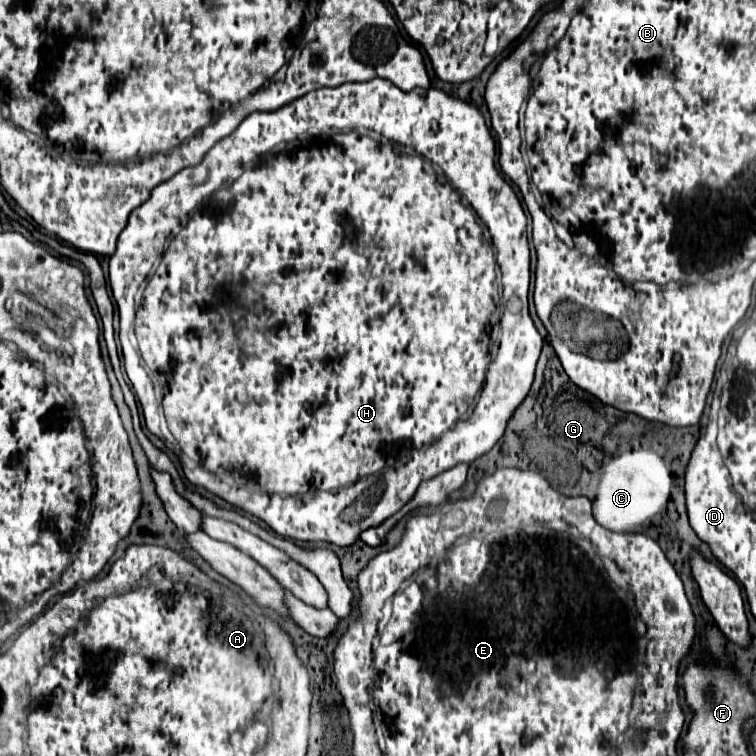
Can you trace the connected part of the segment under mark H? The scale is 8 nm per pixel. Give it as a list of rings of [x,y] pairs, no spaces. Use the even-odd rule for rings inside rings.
[[[371,79],[371,81],[367,81],[367,83],[343,83],[343,85],[339,85],[339,87],[335,87],[335,89],[317,89],[317,90],[315,90],[315,91],[311,91],[311,92],[309,92],[309,93],[307,93],[307,95],[303,95],[303,97],[301,97],[301,99],[295,99],[295,101],[291,101],[291,103],[287,103],[287,105],[283,105],[283,109],[277,109],[277,111],[275,111],[275,113],[251,113],[251,117],[245,117],[245,119],[243,119],[243,125],[241,125],[241,127],[239,127],[239,129],[237,129],[237,131],[235,131],[235,133],[231,133],[231,137],[225,137],[225,139],[223,139],[223,141],[219,141],[219,143],[217,143],[217,145],[215,145],[215,149],[211,149],[211,153],[207,153],[207,157],[203,157],[203,161],[201,161],[201,163],[199,163],[199,165],[195,165],[195,167],[191,167],[191,169],[181,169],[181,171],[179,171],[179,173],[177,173],[177,175],[175,175],[175,177],[171,177],[171,181],[165,181],[165,183],[163,183],[163,185],[157,185],[157,187],[155,187],[155,189],[153,189],[153,193],[151,193],[151,197],[149,197],[149,201],[145,201],[145,203],[143,203],[143,205],[141,205],[141,207],[139,207],[139,209],[135,209],[135,213],[131,213],[131,217],[129,217],[129,223],[127,223],[127,229],[123,229],[123,233],[121,233],[121,235],[119,235],[119,241],[117,241],[117,251],[115,251],[115,253],[113,253],[113,255],[111,255],[111,261],[109,261],[109,285],[110,285],[110,287],[111,287],[111,290],[112,290],[112,293],[113,293],[113,297],[115,297],[115,301],[117,301],[117,305],[119,305],[119,315],[121,315],[121,345],[123,345],[123,365],[124,365],[124,369],[125,369],[125,372],[126,372],[126,374],[127,374],[127,377],[128,377],[128,379],[129,379],[129,381],[130,381],[130,383],[131,383],[131,385],[132,385],[132,390],[133,390],[133,393],[135,393],[135,397],[137,397],[137,399],[139,399],[139,403],[141,403],[141,407],[143,407],[143,415],[145,415],[145,425],[147,425],[147,429],[149,429],[149,431],[151,431],[151,433],[153,433],[153,435],[157,435],[157,437],[161,437],[161,409],[163,409],[163,415],[165,415],[165,421],[167,421],[167,429],[169,429],[169,433],[171,433],[171,437],[173,437],[173,441],[175,441],[175,443],[177,443],[177,449],[179,449],[179,455],[181,455],[181,459],[183,459],[183,461],[181,461],[181,465],[183,465],[183,473],[185,473],[185,477],[187,477],[187,481],[189,481],[189,483],[193,483],[193,485],[197,485],[197,487],[203,487],[203,489],[207,489],[207,491],[209,491],[209,493],[213,493],[213,495],[217,495],[217,497],[221,497],[221,499],[223,499],[223,501],[227,501],[227,503],[231,503],[231,505],[233,505],[233,507],[237,507],[237,509],[241,509],[241,511],[245,511],[245,513],[249,513],[249,515],[253,515],[253,517],[257,517],[257,519],[261,519],[261,521],[265,521],[265,523],[267,523],[267,525],[269,525],[269,527],[271,527],[271,529],[273,529],[273,531],[275,531],[275,533],[277,533],[277,535],[281,535],[281,537],[289,537],[289,539],[295,539],[295,541],[303,541],[303,543],[333,543],[333,545],[339,545],[339,547],[351,547],[351,545],[353,545],[353,543],[355,543],[355,541],[357,541],[357,539],[359,539],[359,535],[361,535],[361,531],[363,531],[363,529],[369,529],[369,527],[379,527],[379,525],[381,525],[381,523],[383,523],[383,521],[385,521],[385,519],[389,519],[389,517],[391,517],[391,515],[395,515],[395,513],[397,513],[397,511],[399,511],[399,509],[401,509],[401,507],[403,507],[403,505],[405,505],[405,503],[409,503],[409,501],[411,501],[411,497],[413,497],[413,495],[415,495],[415,491],[417,491],[417,487],[419,487],[419,483],[421,483],[421,481],[425,481],[425,479],[433,479],[433,477],[437,477],[437,475],[439,475],[439,473],[443,473],[443,471],[447,471],[447,469],[451,469],[451,467],[455,467],[455,465],[457,465],[457,463],[467,463],[467,465],[471,465],[471,463],[473,463],[473,461],[475,461],[475,459],[479,459],[479,457],[481,457],[481,455],[485,455],[485,453],[489,453],[489,451],[491,451],[491,449],[493,449],[493,447],[495,447],[495,443],[497,443],[497,441],[499,441],[499,439],[501,439],[501,437],[503,437],[503,433],[505,433],[505,427],[507,427],[507,423],[509,423],[509,419],[511,419],[511,417],[513,417],[513,413],[515,413],[515,409],[517,409],[517,407],[519,407],[519,405],[521,405],[521,403],[523,403],[523,399],[525,399],[525,397],[527,397],[527,393],[529,393],[529,389],[531,389],[531,383],[533,383],[533,375],[535,375],[535,365],[537,365],[537,359],[539,359],[539,353],[541,353],[541,343],[543,343],[543,339],[541,339],[541,335],[540,335],[540,334],[539,334],[539,332],[538,332],[538,330],[537,330],[537,328],[536,328],[536,327],[535,327],[535,324],[534,324],[534,322],[533,322],[533,319],[532,319],[532,318],[531,318],[531,316],[530,316],[530,313],[529,313],[529,302],[528,302],[528,293],[529,293],[529,284],[530,284],[530,275],[531,275],[531,271],[530,271],[530,267],[531,267],[531,251],[529,251],[529,241],[528,241],[528,236],[527,236],[527,233],[525,233],[525,231],[527,231],[527,229],[525,229],[525,227],[528,227],[528,223],[527,223],[527,217],[526,217],[526,215],[525,215],[525,213],[523,213],[523,209],[521,209],[521,203],[519,203],[519,199],[517,199],[517,195],[515,195],[515,191],[513,191],[513,189],[511,189],[511,185],[509,185],[509,183],[507,183],[507,181],[505,181],[505,179],[503,179],[503,177],[501,177],[501,175],[499,175],[499,171],[497,171],[497,169],[495,169],[495,141],[493,141],[493,137],[491,137],[491,133],[489,133],[489,129],[487,129],[487,123],[485,123],[485,117],[483,117],[483,115],[481,115],[481,111],[479,111],[479,109],[477,109],[477,107],[475,107],[475,105],[471,105],[471,103],[467,103],[467,101],[463,101],[463,99],[459,99],[459,97],[451,97],[451,95],[447,95],[447,93],[443,93],[443,91],[439,91],[439,89],[421,89],[421,87],[415,87],[415,89],[411,89],[411,91],[401,91],[401,89],[399,89],[399,87],[395,87],[395,85],[393,85],[393,83],[391,83],[391,81],[387,81],[387,79]],[[433,121],[435,121],[435,123],[437,123],[437,127],[439,127],[439,131],[437,131],[437,133],[435,133],[435,131],[433,131],[433,129],[431,129],[431,123],[433,123]],[[345,137],[363,137],[363,147],[361,147],[361,149],[359,149],[359,147],[357,147],[357,149],[345,149]],[[291,141],[301,141],[301,143],[297,143],[297,145],[295,145],[295,147],[291,147],[291,149],[287,149],[287,151],[283,151],[283,153],[277,153],[277,151],[275,151],[275,147],[279,147],[279,145],[281,145],[281,143],[291,143]],[[431,161],[433,161],[433,163],[435,163],[435,165],[439,165],[439,167],[441,167],[441,169],[443,169],[443,171],[447,171],[447,175],[449,175],[449,177],[451,177],[451,181],[453,181],[453,185],[455,185],[455,187],[453,187],[453,185],[451,185],[451,181],[449,181],[449,177],[445,177],[445,173],[439,173],[439,169],[435,169],[435,165],[431,165]],[[313,163],[315,163],[315,165],[317,165],[317,167],[327,167],[327,165],[329,165],[329,169],[325,169],[325,171],[323,171],[323,169],[321,169],[321,171],[317,171],[317,173],[315,173],[315,171],[313,171],[313,169],[309,169],[309,167],[311,167],[311,165],[313,165]],[[241,173],[251,173],[251,175],[249,175],[249,177],[253,177],[253,179],[249,179],[249,177],[245,177],[245,179],[241,179]],[[455,189],[457,189],[457,191],[459,191],[459,193],[461,193],[461,195],[465,195],[465,197],[467,197],[467,201],[469,201],[469,205],[471,205],[471,207],[473,207],[473,209],[475,209],[475,211],[477,211],[477,215],[479,215],[479,217],[481,217],[481,219],[483,219],[483,223],[485,223],[485,225],[487,225],[487,227],[489,227],[489,231],[491,231],[491,237],[493,237],[493,241],[495,241],[495,245],[497,245],[497,248],[495,248],[495,249],[496,249],[496,252],[497,252],[497,264],[498,264],[498,267],[499,267],[499,269],[500,269],[500,271],[501,271],[501,286],[502,286],[502,290],[503,290],[503,295],[505,295],[505,311],[503,311],[503,317],[501,317],[501,343],[499,343],[499,353],[497,353],[497,357],[495,357],[495,361],[493,361],[493,363],[491,363],[491,357],[489,357],[489,345],[491,345],[491,329],[493,329],[493,317],[497,317],[497,313],[495,313],[495,309],[497,309],[497,305],[495,305],[495,300],[496,300],[496,299],[495,299],[495,298],[499,298],[499,296],[500,296],[500,295],[501,295],[501,288],[500,288],[500,284],[499,284],[499,282],[498,282],[498,280],[497,280],[497,275],[496,275],[496,258],[495,258],[495,254],[494,254],[494,252],[493,252],[493,249],[492,249],[492,247],[491,247],[491,243],[489,243],[489,242],[488,242],[488,241],[487,241],[487,239],[485,239],[485,237],[483,237],[483,223],[479,223],[479,221],[477,221],[477,215],[475,215],[475,213],[473,213],[473,211],[471,211],[471,209],[469,209],[469,207],[463,207],[463,203],[461,203],[461,197],[459,197],[459,193],[457,193],[457,191],[455,191]],[[273,193],[275,193],[275,195],[277,195],[277,197],[279,197],[279,203],[281,203],[281,199],[285,199],[285,197],[287,197],[287,203],[289,203],[289,197],[291,197],[291,203],[293,203],[293,205],[273,205],[273,201],[271,201],[271,199],[273,199]],[[247,273],[250,273],[250,274],[251,274],[251,275],[253,275],[253,277],[255,277],[255,279],[247,279],[247,282],[246,282],[246,277],[247,277]],[[423,299],[425,299],[425,307],[427,307],[427,309],[423,309],[423,313],[421,313],[421,315],[419,315],[419,301],[423,301]],[[261,321],[263,321],[263,327],[267,327],[267,329],[263,329],[263,349],[261,349]],[[461,323],[473,323],[473,325],[471,325],[471,327],[467,327],[467,325],[465,325],[465,331],[463,331],[463,327],[461,327],[461,331],[459,331],[459,329],[455,329],[455,325],[461,325]],[[479,392],[480,392],[480,397],[479,397],[479,400],[478,400],[478,402],[477,402],[477,403],[476,403],[476,405],[475,405],[475,409],[473,409],[473,411],[471,411],[471,415],[469,415],[469,417],[465,417],[465,419],[463,419],[463,421],[459,421],[459,425],[454,425],[454,422],[455,422],[455,421],[456,421],[456,420],[457,420],[457,419],[461,419],[461,417],[463,417],[463,415],[464,415],[464,414],[465,414],[465,413],[466,413],[466,412],[467,412],[467,410],[468,410],[468,409],[469,409],[469,405],[471,405],[471,403],[473,403],[473,401],[475,401],[475,397],[476,397],[476,395],[477,395],[477,394],[478,394],[478,393],[479,393]],[[365,491],[369,491],[369,493],[373,493],[373,509],[371,509],[371,507],[369,507],[369,509],[365,509],[365,511],[363,511],[363,513],[359,513],[359,515],[355,515],[355,519],[353,519],[353,517],[351,517],[351,513],[345,513],[345,511],[347,511],[347,509],[349,509],[349,507],[351,507],[351,505],[355,505],[355,503],[357,503],[357,499],[359,499],[359,497],[361,497],[361,495],[363,495],[363,493],[364,493],[364,492],[365,492]]]

